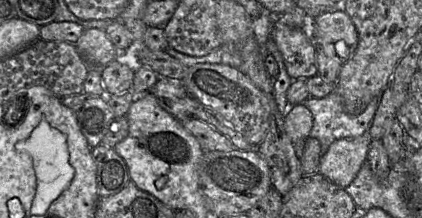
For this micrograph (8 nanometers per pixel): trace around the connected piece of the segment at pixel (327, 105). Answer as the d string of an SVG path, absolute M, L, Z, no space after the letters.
M333 91L323 98L309 97L302 104L313 116L310 138L316 138L321 144L321 156L330 145L339 139L354 139L362 136L373 120L380 97L374 98L359 115L349 115L343 106L343 98Z

